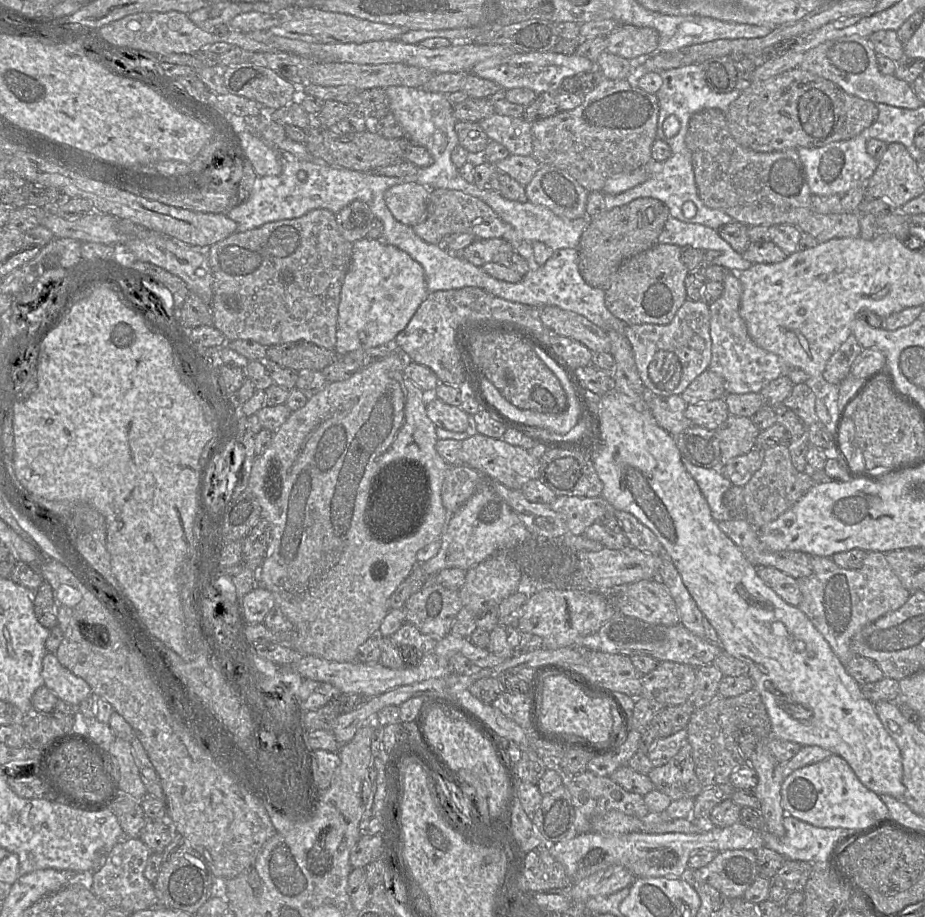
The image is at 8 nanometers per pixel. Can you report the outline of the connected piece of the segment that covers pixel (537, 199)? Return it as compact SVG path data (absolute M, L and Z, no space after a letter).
M540 164L525 191L529 202L542 205L559 217L575 220L586 214L589 192L568 172L555 166Z

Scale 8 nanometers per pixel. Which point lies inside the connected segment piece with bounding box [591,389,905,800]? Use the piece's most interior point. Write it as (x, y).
(810, 699)

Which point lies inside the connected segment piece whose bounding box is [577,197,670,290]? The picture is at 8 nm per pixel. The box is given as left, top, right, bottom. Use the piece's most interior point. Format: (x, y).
(615, 235)

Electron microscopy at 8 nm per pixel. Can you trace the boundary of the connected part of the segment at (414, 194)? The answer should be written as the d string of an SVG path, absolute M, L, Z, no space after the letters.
M407 182L388 188L384 200L399 222L413 227L426 219L430 190L416 182Z

